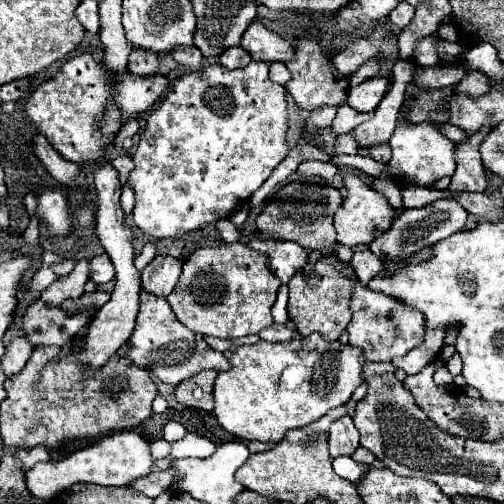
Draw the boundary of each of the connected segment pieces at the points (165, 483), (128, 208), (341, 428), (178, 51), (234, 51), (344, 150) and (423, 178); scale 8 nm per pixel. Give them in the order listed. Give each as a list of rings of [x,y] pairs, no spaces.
[[[168,468],[168,470],[154,470],[150,476],[144,476],[142,480],[134,480],[134,484],[130,484],[130,486],[140,494],[156,498],[162,492],[170,490],[174,480],[176,480],[176,470]]]
[[[124,186],[124,188],[122,188],[120,206],[122,206],[124,216],[130,216],[130,214],[132,214],[132,208],[134,208],[134,192],[130,192],[130,188],[128,188],[128,186]]]
[[[342,416],[330,426],[330,456],[352,456],[354,450],[360,446],[358,438],[360,434],[352,422],[352,416]]]
[[[178,46],[170,54],[178,64],[182,64],[186,68],[198,70],[202,66],[202,54],[200,54],[200,50],[196,46]]]
[[[232,46],[232,48],[226,48],[222,54],[220,54],[220,64],[226,66],[228,70],[236,70],[236,68],[244,68],[252,62],[250,54],[240,48],[240,46]]]
[[[350,134],[336,138],[336,154],[358,154],[358,144],[354,144]]]
[[[400,122],[394,130],[394,136],[390,138],[390,148],[392,148],[392,158],[388,162],[388,166],[392,168],[392,172],[396,176],[406,174],[408,178],[412,178],[418,186],[430,186],[434,180],[446,176],[446,174],[454,174],[456,172],[456,142],[448,140],[442,130],[438,130],[440,126],[436,122],[420,122],[420,124],[412,124],[412,122]]]

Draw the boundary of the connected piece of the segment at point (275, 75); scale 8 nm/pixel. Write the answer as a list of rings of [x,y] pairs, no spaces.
[[[270,62],[270,80],[278,84],[286,84],[290,80],[290,72],[284,62]]]

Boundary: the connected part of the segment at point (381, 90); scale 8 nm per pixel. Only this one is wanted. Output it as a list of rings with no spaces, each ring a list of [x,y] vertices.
[[[370,78],[348,92],[348,106],[352,106],[360,114],[374,112],[374,108],[380,104],[388,90],[388,80],[386,78]]]

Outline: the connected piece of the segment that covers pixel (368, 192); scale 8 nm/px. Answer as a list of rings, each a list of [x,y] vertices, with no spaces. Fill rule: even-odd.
[[[358,174],[344,176],[344,200],[334,214],[334,226],[338,232],[336,240],[340,244],[350,246],[350,248],[358,244],[370,244],[374,238],[388,232],[394,218],[396,218],[396,208],[388,202],[388,198],[382,192],[378,192],[372,184],[368,184]]]

